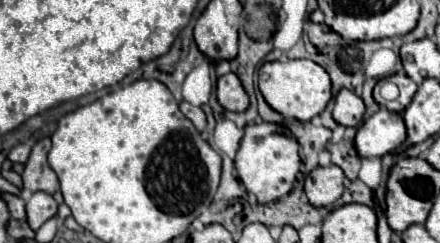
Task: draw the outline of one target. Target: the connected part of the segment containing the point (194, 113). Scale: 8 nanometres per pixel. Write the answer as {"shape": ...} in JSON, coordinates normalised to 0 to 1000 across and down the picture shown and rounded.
{"shape":[[[414,420],[414,428],[409,428],[409,453],[414,453],[414,469],[445,519],[445,535],[464,543],[464,527],[468,527],[468,477],[464,477],[464,461],[459,461],[455,444],[432,436],[427,420]]]}

